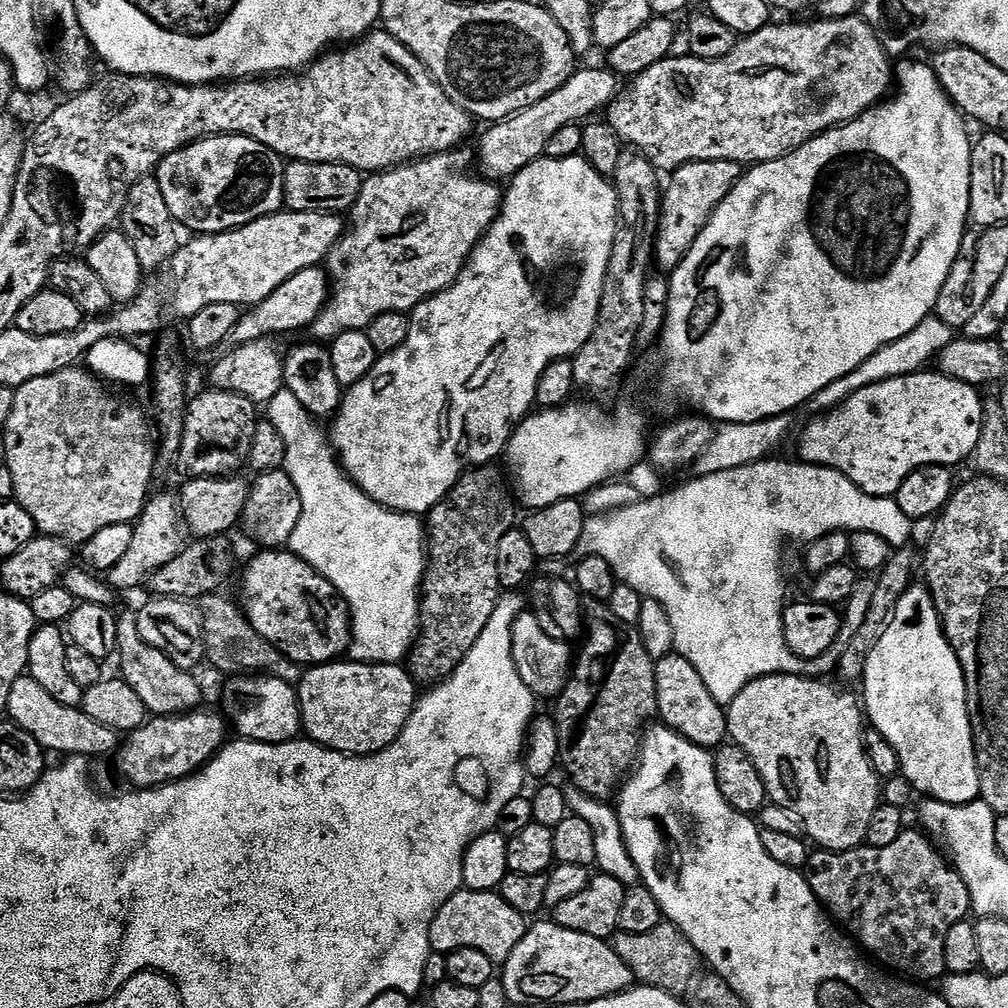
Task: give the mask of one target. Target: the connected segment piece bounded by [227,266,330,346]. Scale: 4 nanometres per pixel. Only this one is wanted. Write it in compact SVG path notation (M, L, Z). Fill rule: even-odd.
M323 267L307 268L294 274L286 282L282 282L282 286L278 286L278 290L270 294L270 298L266 298L261 304L249 307L241 315L234 330L228 335L227 343L232 346L253 344L256 340L280 336L283 332L296 332L299 328L311 329L312 323L324 309L329 291L330 280Z

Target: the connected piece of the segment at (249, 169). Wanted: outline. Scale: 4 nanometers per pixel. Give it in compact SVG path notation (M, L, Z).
M205 136L202 140L195 140L192 144L187 144L185 148L180 148L174 154L167 156L158 165L154 173L156 187L160 189L162 198L170 210L173 220L181 229L189 228L192 234L211 234L214 232L229 232L232 228L241 228L255 220L261 220L264 216L270 216L273 212L279 212L284 208L284 177L281 165L278 163L275 152L271 152L266 146L262 146L254 138L249 136Z

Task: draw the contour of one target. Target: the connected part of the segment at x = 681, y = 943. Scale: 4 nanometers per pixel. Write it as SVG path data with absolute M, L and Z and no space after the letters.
M661 922L658 926L654 926L654 930L646 930L646 934L617 931L616 935L611 937L610 943L618 958L626 962L628 971L641 985L657 988L663 992L684 994L691 989L697 979L696 948L673 924Z

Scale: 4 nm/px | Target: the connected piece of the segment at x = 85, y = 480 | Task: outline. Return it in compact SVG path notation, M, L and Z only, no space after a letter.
M80 366L63 368L54 374L46 374L42 378L34 378L26 382L21 388L16 389L14 398L14 410L10 410L10 418L2 426L4 432L4 460L3 463L10 470L14 478L14 500L21 504L36 523L37 533L53 536L59 540L66 540L73 546L82 546L98 530L106 530L106 526L118 526L119 524L132 524L140 519L145 504L150 499L148 486L152 480L152 470L158 465L154 448L148 445L148 432L150 436L150 424L144 421L144 412L136 404L131 404L124 396L115 396L113 389L105 381L95 377L91 372Z

